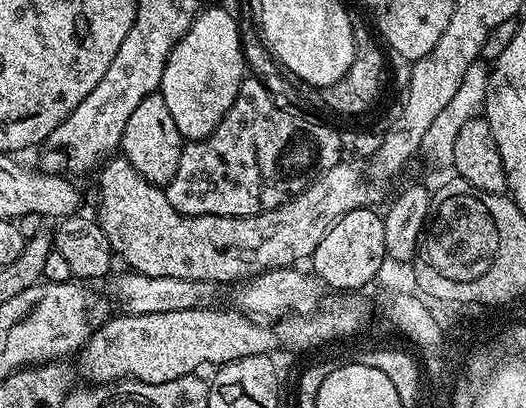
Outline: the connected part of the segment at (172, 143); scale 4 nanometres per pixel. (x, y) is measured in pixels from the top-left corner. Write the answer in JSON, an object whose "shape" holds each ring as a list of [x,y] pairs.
{"shape":[[[156,91],[141,99],[133,115],[129,115],[129,123],[125,123],[123,132],[121,153],[146,181],[166,187],[173,175],[177,175],[184,144],[185,139],[181,131],[177,131],[177,123],[173,123],[173,115],[169,115],[169,107],[165,107],[162,93]]]}

